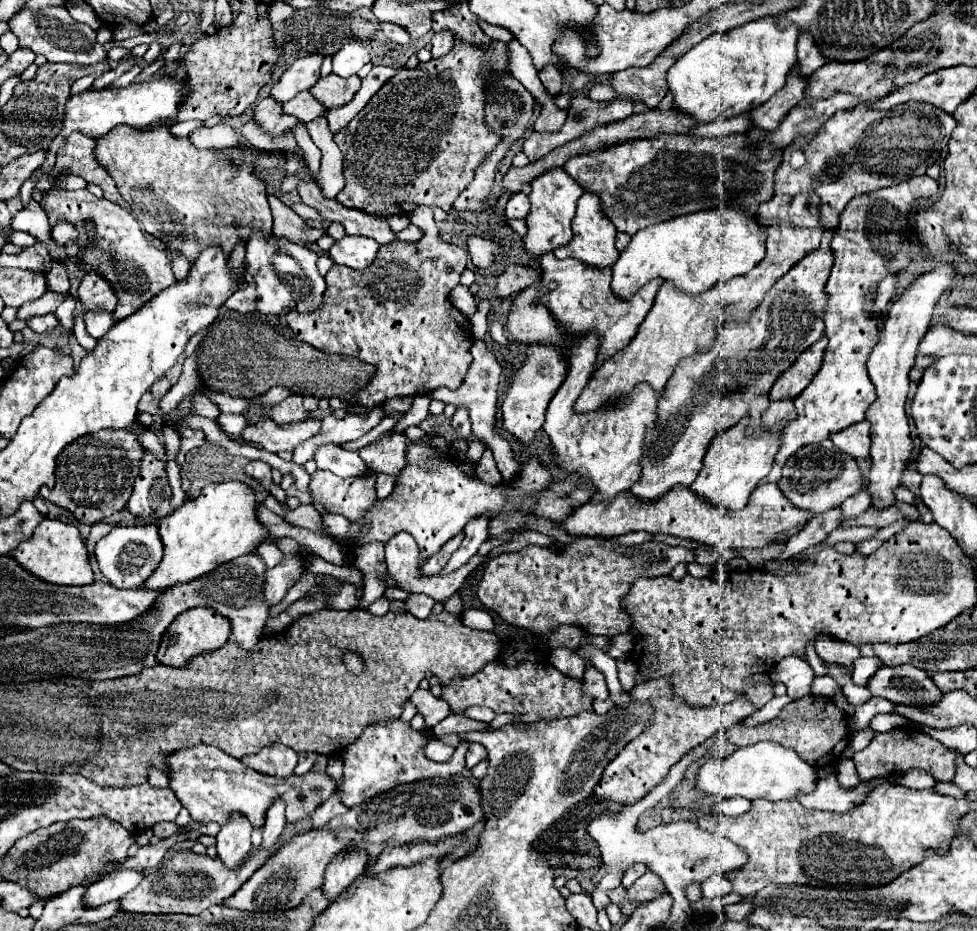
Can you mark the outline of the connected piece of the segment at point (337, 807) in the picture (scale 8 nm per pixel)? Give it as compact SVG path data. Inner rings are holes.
M337 792L321 806L317 808L317 812L311 816L313 818L313 828L319 828L319 826L325 826L325 822L329 822L333 816L339 816L339 814L345 814L349 808L345 804L341 804L341 798L337 796Z

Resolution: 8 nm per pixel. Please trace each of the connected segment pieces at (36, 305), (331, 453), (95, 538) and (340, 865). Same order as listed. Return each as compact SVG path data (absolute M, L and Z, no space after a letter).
M47 291L41 298L23 304L18 310L17 319L27 319L33 316L43 316L54 313L61 302L70 294Z
M333 444L321 446L317 450L315 462L317 462L317 468L329 470L341 478L365 476L369 472L367 464L361 460L361 456L357 452L349 452L349 450L343 450L341 446L333 446Z
M99 522L92 526L90 536L85 540L89 558L93 554L94 543L98 542L105 534L108 534L114 526L104 522Z
M345 852L345 856L337 856L337 860L333 860L325 872L323 894L335 902L363 872L365 856L361 856L361 852Z

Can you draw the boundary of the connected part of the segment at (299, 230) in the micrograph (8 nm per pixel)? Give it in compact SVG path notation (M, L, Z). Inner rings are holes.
M269 196L269 204L271 204L271 212L273 212L273 232L277 234L277 238L285 238L291 242L299 242L299 244L311 244L315 242L319 236L323 236L323 230L315 230L311 226L305 224L303 218L299 218L289 206L285 206L277 196Z

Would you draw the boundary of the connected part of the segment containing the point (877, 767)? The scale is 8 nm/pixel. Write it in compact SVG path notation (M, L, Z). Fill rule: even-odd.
M897 728L885 734L877 732L871 744L853 756L853 762L857 768L859 780L869 780L871 778L869 774L885 776L885 772L905 772L909 768L925 768L935 776L937 782L953 782L953 776L955 776L955 752L947 750L945 746L941 746L939 742L935 742L933 738L925 736L915 728Z

